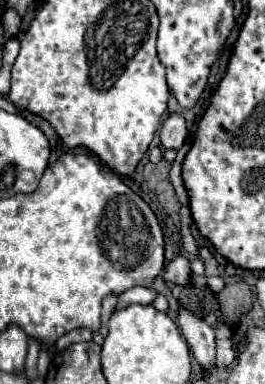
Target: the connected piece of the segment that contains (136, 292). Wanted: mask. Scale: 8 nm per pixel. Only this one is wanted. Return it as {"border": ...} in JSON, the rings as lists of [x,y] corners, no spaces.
{"border":[[[136,286],[136,288],[130,288],[126,290],[122,296],[120,296],[120,302],[117,302],[115,309],[125,308],[126,304],[130,302],[138,302],[138,304],[152,304],[150,300],[156,300],[158,292],[148,288],[148,286]]]}

